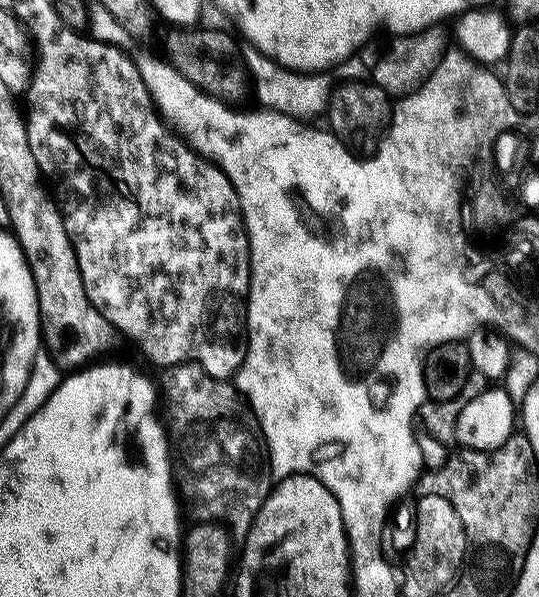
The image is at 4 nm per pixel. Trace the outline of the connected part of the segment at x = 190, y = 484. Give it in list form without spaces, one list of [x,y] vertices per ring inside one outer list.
[[[177,363],[167,368],[163,375],[162,415],[166,420],[175,490],[186,511],[188,506],[193,520],[221,524],[227,527],[233,540],[243,541],[274,486],[268,444],[260,431],[260,423],[231,382],[210,377],[199,363]]]

